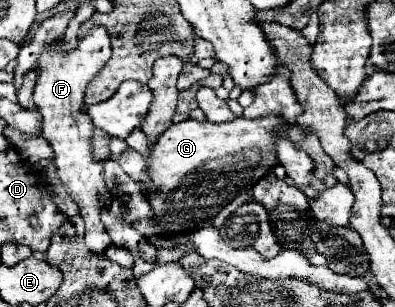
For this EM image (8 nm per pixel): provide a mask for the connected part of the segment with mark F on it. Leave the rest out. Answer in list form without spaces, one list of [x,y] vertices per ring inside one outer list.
[[[95,25],[81,39],[77,39],[77,47],[71,51],[63,49],[65,41],[57,41],[53,45],[45,45],[39,57],[37,67],[37,85],[33,91],[33,101],[43,115],[43,137],[49,141],[53,149],[53,163],[57,167],[57,177],[63,187],[71,195],[71,199],[79,205],[79,213],[85,219],[85,243],[93,253],[105,251],[111,245],[109,235],[99,219],[101,207],[109,207],[109,189],[105,189],[103,165],[93,159],[89,153],[89,137],[95,131],[93,121],[81,113],[85,85],[95,77],[95,73],[105,65],[111,57],[111,39],[105,27]]]

